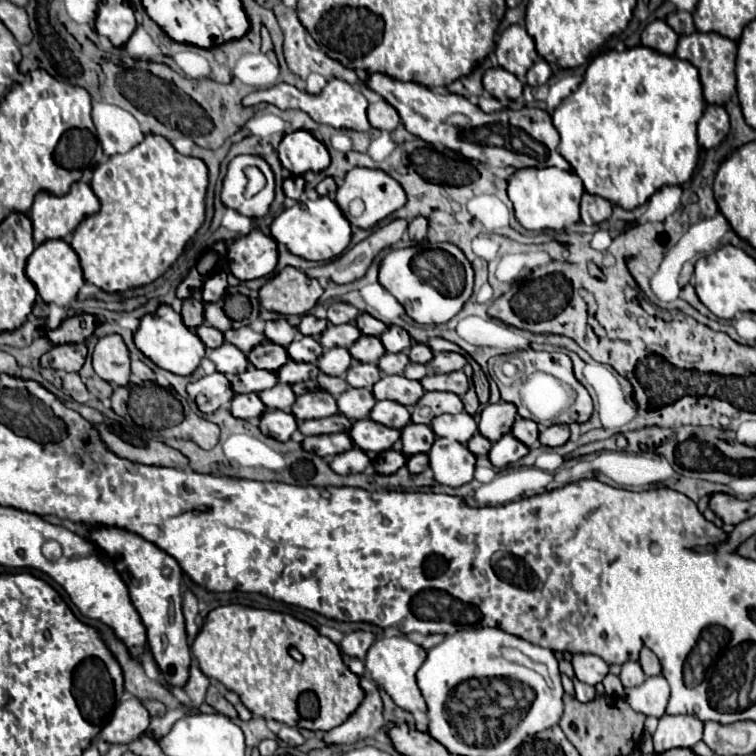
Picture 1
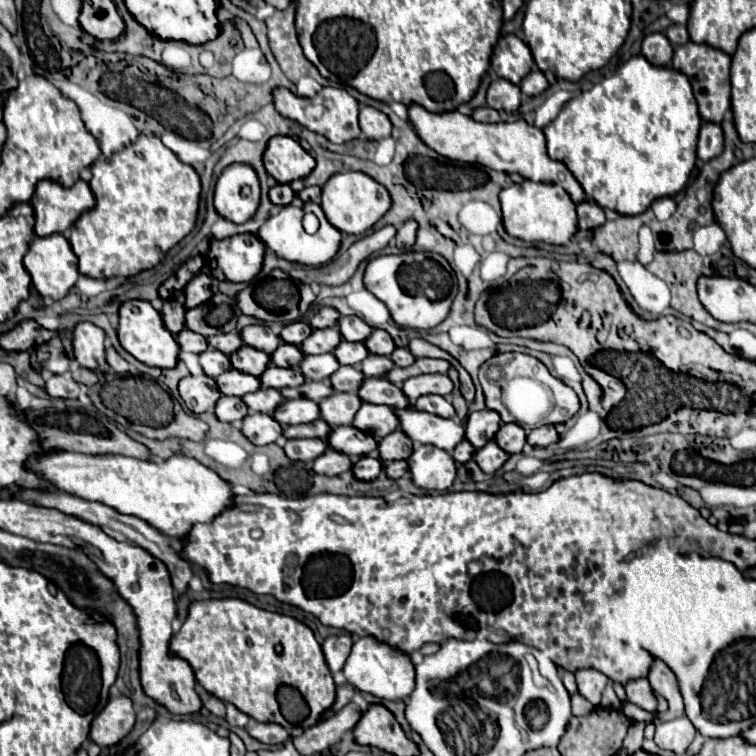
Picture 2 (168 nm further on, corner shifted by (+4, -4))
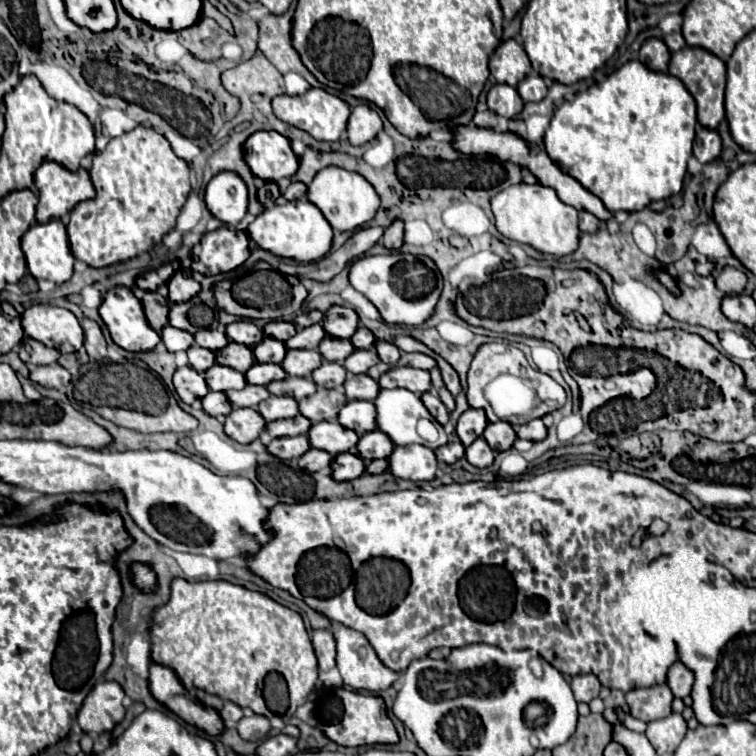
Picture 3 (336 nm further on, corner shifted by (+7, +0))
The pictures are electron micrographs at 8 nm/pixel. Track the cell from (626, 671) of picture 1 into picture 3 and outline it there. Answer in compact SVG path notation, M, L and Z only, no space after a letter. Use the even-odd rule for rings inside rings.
M666 684L636 688L626 694L626 702L630 706L630 714L642 722L660 720L672 714L672 692Z

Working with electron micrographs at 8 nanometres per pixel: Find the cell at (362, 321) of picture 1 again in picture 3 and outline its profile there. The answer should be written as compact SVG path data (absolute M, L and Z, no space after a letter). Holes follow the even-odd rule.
M330 306L324 312L322 326L324 326L326 334L330 334L334 338L350 338L358 328L358 316L352 308Z

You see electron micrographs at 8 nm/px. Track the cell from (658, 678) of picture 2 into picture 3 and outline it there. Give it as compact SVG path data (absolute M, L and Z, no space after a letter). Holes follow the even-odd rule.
M676 662L668 670L668 686L676 698L686 698L692 692L692 670L688 670L682 662Z

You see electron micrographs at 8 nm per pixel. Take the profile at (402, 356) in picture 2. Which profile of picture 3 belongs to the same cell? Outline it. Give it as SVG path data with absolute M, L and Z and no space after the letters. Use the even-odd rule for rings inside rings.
M376 340L376 352L378 352L378 356L380 356L380 360L382 362L386 362L386 364L390 364L390 366L394 366L396 364L396 360L400 358L400 350L394 346L394 344L390 344L390 342L384 342L384 340Z

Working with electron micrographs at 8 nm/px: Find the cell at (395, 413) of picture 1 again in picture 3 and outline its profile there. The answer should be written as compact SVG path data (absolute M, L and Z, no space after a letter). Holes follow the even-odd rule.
M350 400L338 412L338 422L344 428L354 430L358 436L376 430L376 410L372 402L366 400Z

